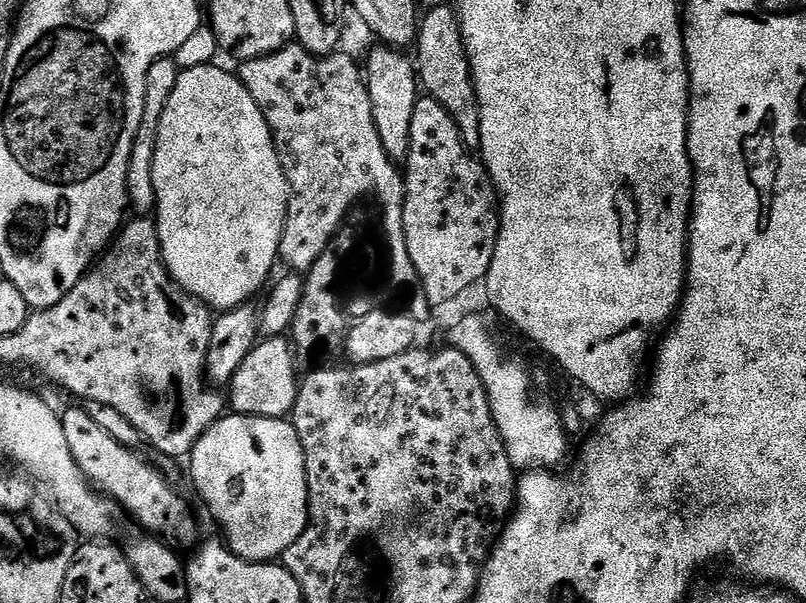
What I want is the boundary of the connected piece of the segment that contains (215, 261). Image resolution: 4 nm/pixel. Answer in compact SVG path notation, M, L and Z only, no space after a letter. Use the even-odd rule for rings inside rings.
M215 63L206 66L194 66L183 69L177 75L174 90L168 95L166 110L160 112L158 134L155 136L152 146L152 194L160 253L172 280L182 291L190 293L191 296L197 296L203 304L208 305L209 309L227 310L251 301L253 299L251 296L264 283L266 283L265 285L269 283L268 275L271 274L272 267L278 264L280 243L286 226L288 183L286 182L286 174L282 170L282 162L278 158L276 147L272 141L270 126L266 122L262 110L258 110L258 102L254 102L254 98L250 98L250 90L246 90L246 86L240 81L239 75L232 73L231 76L226 69L216 67Z

